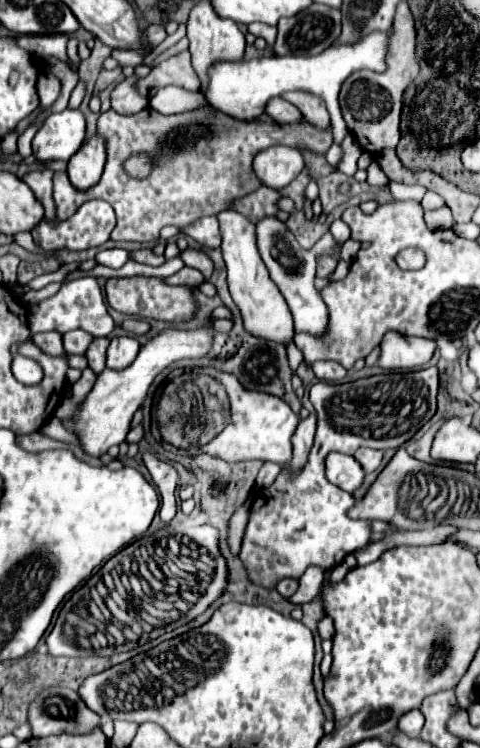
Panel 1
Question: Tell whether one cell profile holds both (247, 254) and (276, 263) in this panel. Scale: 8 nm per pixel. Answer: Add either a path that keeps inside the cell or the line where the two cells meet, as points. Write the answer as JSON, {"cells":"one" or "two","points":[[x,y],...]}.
{"cells":"two","points":[[255,224],[256,244],[259,255],[261,255],[261,259],[268,269],[270,278],[277,285],[289,306],[294,319],[294,332]]}

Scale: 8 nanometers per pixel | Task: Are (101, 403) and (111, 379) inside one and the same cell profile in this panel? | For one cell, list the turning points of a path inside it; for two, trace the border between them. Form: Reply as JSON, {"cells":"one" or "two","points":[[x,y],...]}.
{"cells":"one","points":[[105,391]]}

